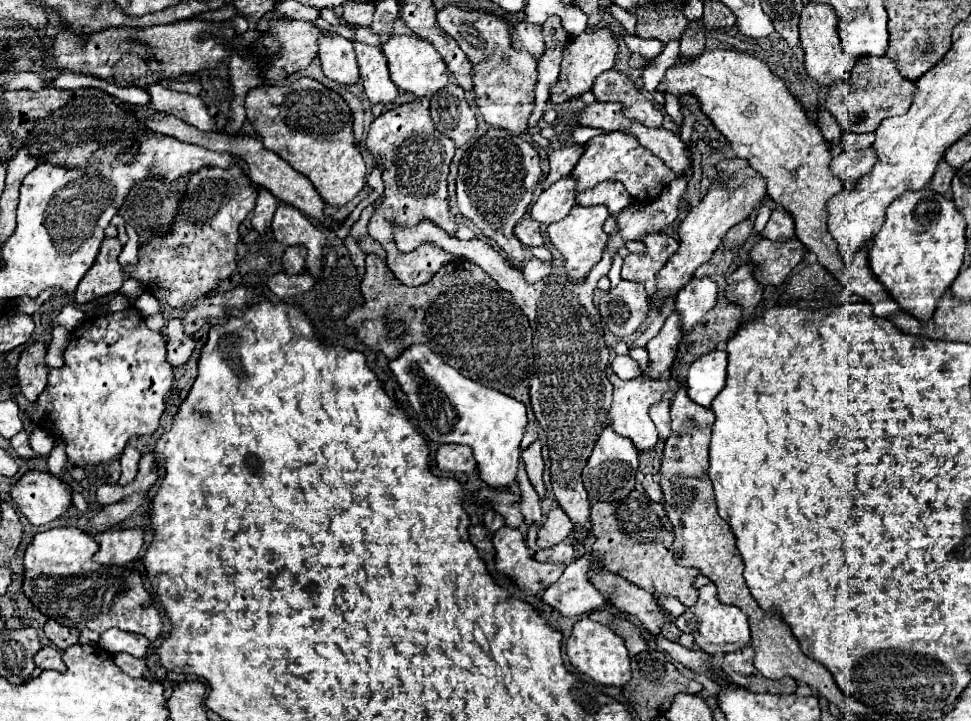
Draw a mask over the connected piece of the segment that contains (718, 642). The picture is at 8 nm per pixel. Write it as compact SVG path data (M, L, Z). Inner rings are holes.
M708 584L704 588L700 588L698 592L698 602L690 608L686 608L684 614L680 614L674 624L694 636L694 642L700 646L700 650L704 650L706 654L714 656L714 654L726 654L726 652L734 652L734 650L740 650L742 646L748 646L750 644L750 630L748 630L748 620L746 616L734 608L734 606L726 606L718 600L718 594L716 594L716 586L714 584Z

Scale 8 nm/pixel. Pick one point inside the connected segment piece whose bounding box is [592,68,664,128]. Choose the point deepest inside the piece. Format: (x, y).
(611, 86)

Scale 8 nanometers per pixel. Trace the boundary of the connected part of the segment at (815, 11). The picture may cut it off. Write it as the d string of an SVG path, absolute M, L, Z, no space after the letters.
M808 2L804 6L800 16L800 42L804 48L804 66L810 78L814 78L820 86L832 86L838 80L848 82L848 76L856 60L842 50L838 34L838 16L830 6L814 2Z

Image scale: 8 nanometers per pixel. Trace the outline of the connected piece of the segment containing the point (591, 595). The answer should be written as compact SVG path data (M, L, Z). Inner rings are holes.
M578 558L572 562L558 582L554 582L544 594L542 600L558 610L562 616L582 616L586 612L602 608L608 598L598 592L590 582L588 582L588 562L584 558Z

